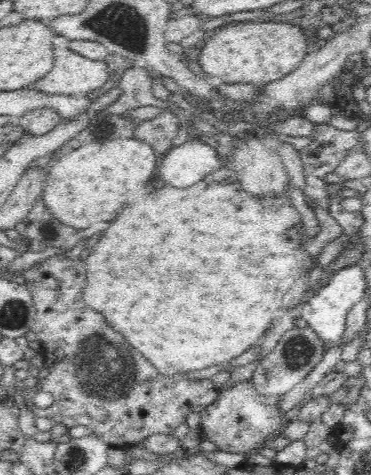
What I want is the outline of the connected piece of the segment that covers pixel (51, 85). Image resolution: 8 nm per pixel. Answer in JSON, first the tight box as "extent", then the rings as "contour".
{"extent":[31,47,110,95],"contour":[[[55,47],[52,70],[31,87],[51,95],[83,95],[99,89],[110,78],[104,61],[92,60],[69,49]]]}

